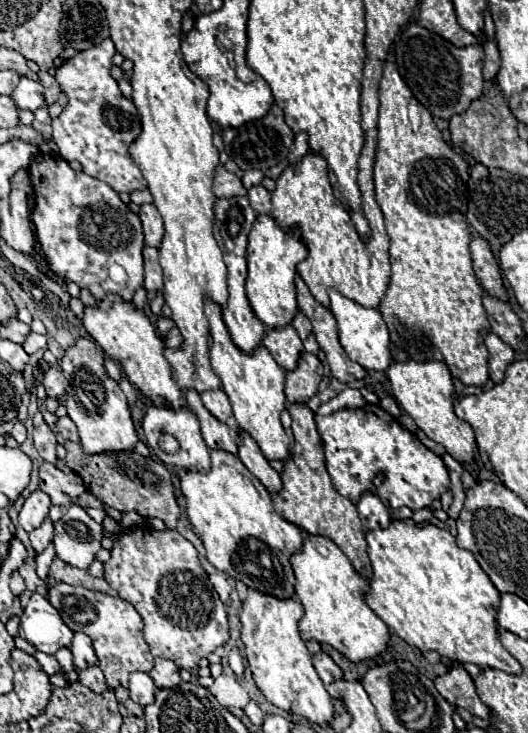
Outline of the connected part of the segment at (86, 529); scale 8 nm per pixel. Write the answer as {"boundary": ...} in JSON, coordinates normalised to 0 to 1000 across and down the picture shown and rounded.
{"boundary":[[[134,688],[123,693],[116,709],[104,712],[100,742],[108,761],[134,772],[165,775],[191,750],[191,726],[195,720],[176,712],[153,690]]]}

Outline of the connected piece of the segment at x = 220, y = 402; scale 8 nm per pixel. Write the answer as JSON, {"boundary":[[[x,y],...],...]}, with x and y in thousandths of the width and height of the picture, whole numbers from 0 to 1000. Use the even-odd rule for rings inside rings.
{"boundary":[[[419,529],[407,532],[392,532],[381,538],[381,546],[388,551],[388,557],[419,576],[430,576],[430,570],[438,568],[438,548],[430,543],[430,538]]]}

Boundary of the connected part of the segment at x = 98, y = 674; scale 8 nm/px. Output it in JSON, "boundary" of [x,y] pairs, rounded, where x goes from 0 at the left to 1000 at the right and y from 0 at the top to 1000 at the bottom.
{"boundary":[[[169,909],[165,914],[150,914],[150,930],[165,939],[172,939],[176,944],[195,944],[203,939],[195,917],[188,909]]]}

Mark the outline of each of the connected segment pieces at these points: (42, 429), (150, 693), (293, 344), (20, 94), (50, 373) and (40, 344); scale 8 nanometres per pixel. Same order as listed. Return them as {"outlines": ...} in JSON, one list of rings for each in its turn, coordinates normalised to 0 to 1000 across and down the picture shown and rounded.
{"outlines":[[[[85,576],[74,578],[74,581],[63,587],[63,600],[66,600],[66,611],[74,614],[74,622],[78,622],[85,630],[104,633],[104,628],[108,628],[108,622],[104,622],[108,598],[104,598],[104,589],[100,589]]],[[[275,917],[248,920],[248,925],[244,925],[244,947],[248,947],[252,958],[259,958],[267,963],[278,963],[278,960],[286,960],[294,955],[294,944],[297,944],[297,936],[282,925],[282,920],[275,920]]],[[[551,442],[536,447],[509,447],[498,458],[498,472],[513,480],[513,486],[536,505],[555,505],[566,483],[574,480],[570,461]]],[[[40,104],[32,120],[25,123],[21,128],[25,139],[36,145],[36,147],[51,147],[59,153],[66,153],[70,147],[85,145],[85,136],[81,136],[81,117],[51,104]]],[[[97,499],[81,513],[81,527],[85,527],[93,540],[116,543],[123,538],[123,529],[127,529],[127,516],[123,516],[119,505],[108,499]]],[[[59,453],[44,469],[45,477],[57,484],[89,473],[89,461],[83,457]]]]}

